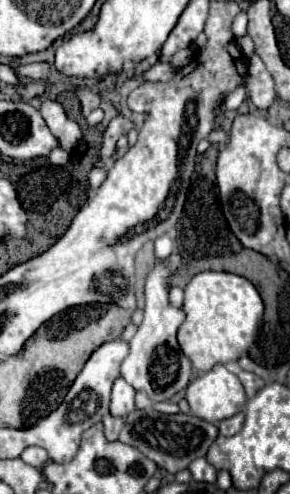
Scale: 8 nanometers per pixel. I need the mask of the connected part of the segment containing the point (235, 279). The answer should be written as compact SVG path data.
M203 271L185 287L185 321L179 327L177 341L189 357L193 369L209 371L215 363L237 361L253 345L263 317L263 301L251 281L233 273Z

